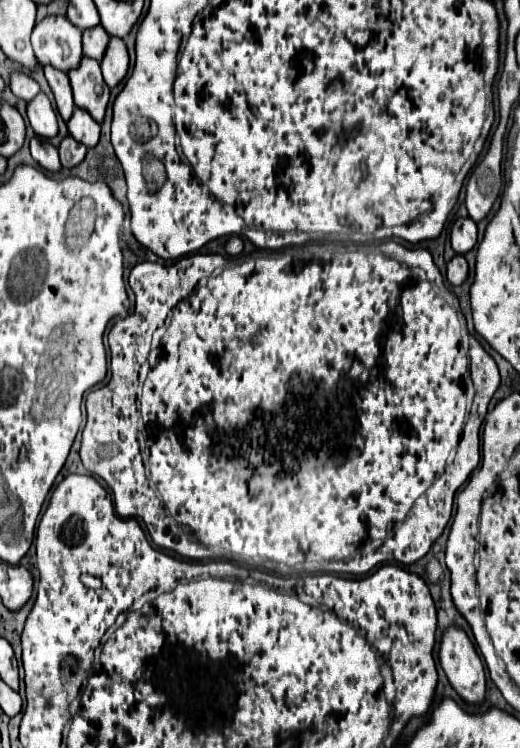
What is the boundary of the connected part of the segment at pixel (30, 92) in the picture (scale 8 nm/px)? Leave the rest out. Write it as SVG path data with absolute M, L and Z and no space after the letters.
M11 72L9 88L17 98L23 98L25 102L29 102L39 92L39 84L29 74L23 72Z

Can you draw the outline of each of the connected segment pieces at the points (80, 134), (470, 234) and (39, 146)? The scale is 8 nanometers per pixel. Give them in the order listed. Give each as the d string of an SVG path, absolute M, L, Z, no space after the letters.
M85 108L73 110L67 128L69 128L69 134L75 136L75 140L81 140L87 148L93 148L93 144L97 144L101 134L101 126L91 118L91 114Z
M457 218L451 226L451 246L457 254L471 250L477 242L477 226L471 218Z
M33 136L33 138L29 140L29 150L31 150L33 160L39 162L45 170L51 170L51 172L61 170L61 162L59 162L57 148L55 148L51 142Z

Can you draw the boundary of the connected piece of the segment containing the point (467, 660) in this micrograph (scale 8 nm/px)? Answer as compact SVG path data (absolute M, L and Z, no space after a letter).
M449 626L445 630L439 644L439 664L465 702L477 704L485 698L484 663L465 630L459 626Z

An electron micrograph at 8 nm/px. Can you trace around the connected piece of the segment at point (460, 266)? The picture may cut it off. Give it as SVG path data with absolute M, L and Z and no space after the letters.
M455 256L451 262L447 262L447 280L453 286L463 284L467 278L467 260L463 256Z

